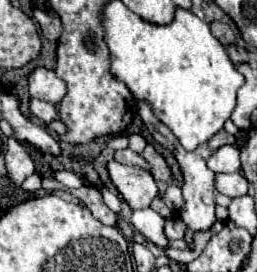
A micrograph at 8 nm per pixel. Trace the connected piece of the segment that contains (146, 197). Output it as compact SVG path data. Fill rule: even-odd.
M111 160L107 164L107 170L115 188L121 192L121 196L133 210L147 208L151 200L159 194L157 182L153 180L151 172L147 172L145 168L127 166Z

